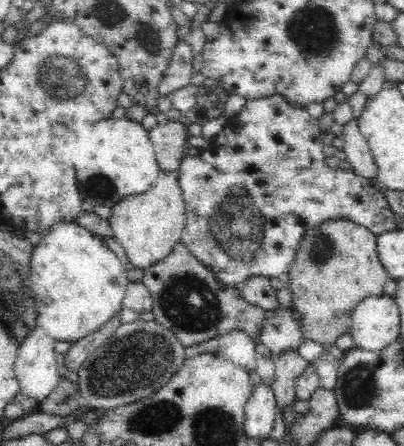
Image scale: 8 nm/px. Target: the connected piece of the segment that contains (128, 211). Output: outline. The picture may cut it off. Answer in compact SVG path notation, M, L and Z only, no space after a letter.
M176 171L160 172L147 192L125 197L111 208L108 218L111 236L123 248L129 264L139 272L163 260L180 241L186 211L177 178Z

